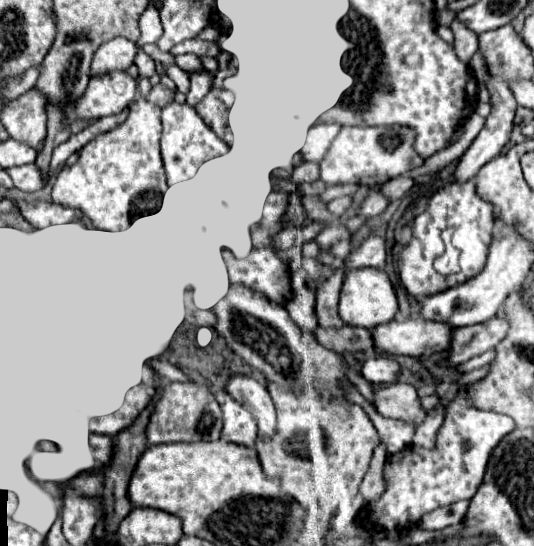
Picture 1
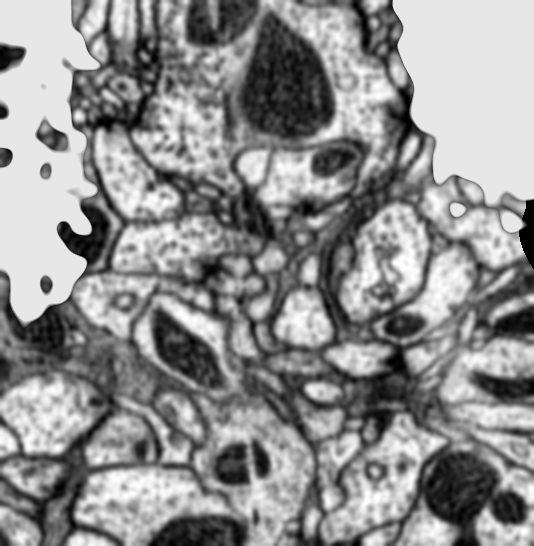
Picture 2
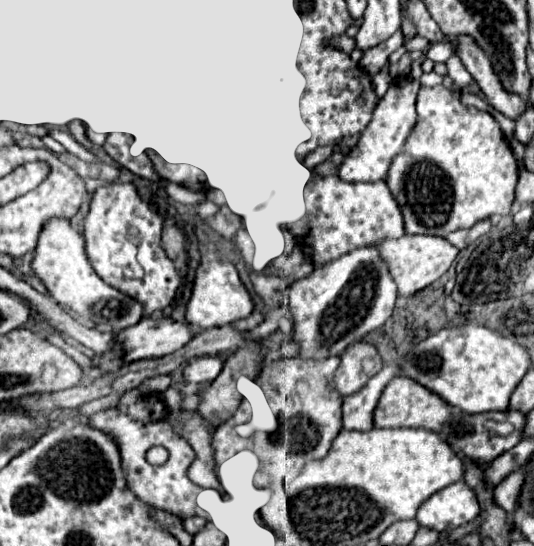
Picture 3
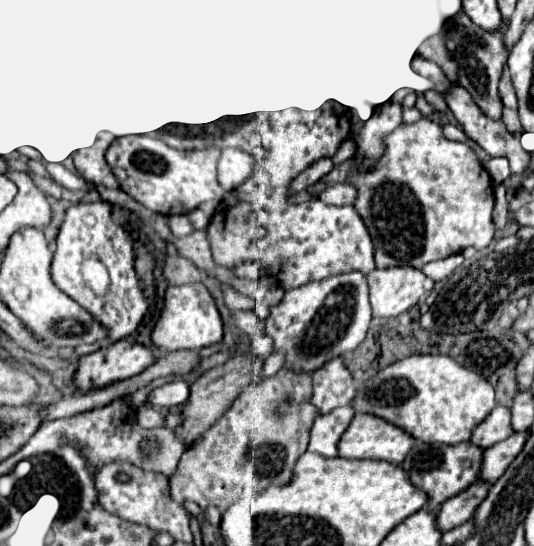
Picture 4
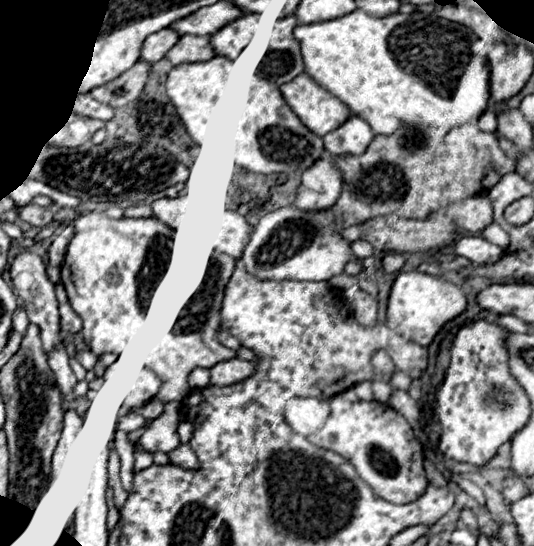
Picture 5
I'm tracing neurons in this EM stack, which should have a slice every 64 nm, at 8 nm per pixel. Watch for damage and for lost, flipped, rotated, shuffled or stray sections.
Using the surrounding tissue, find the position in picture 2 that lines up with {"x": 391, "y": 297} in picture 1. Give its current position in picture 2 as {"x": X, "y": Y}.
{"x": 327, "y": 319}

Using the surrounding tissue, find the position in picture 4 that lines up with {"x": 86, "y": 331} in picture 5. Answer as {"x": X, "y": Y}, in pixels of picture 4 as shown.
{"x": 443, "y": 136}

